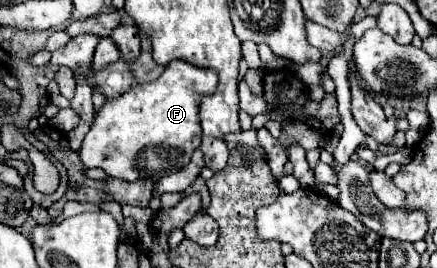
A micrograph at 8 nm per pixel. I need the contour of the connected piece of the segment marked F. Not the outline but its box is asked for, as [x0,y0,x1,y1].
[79,61,217,181]

